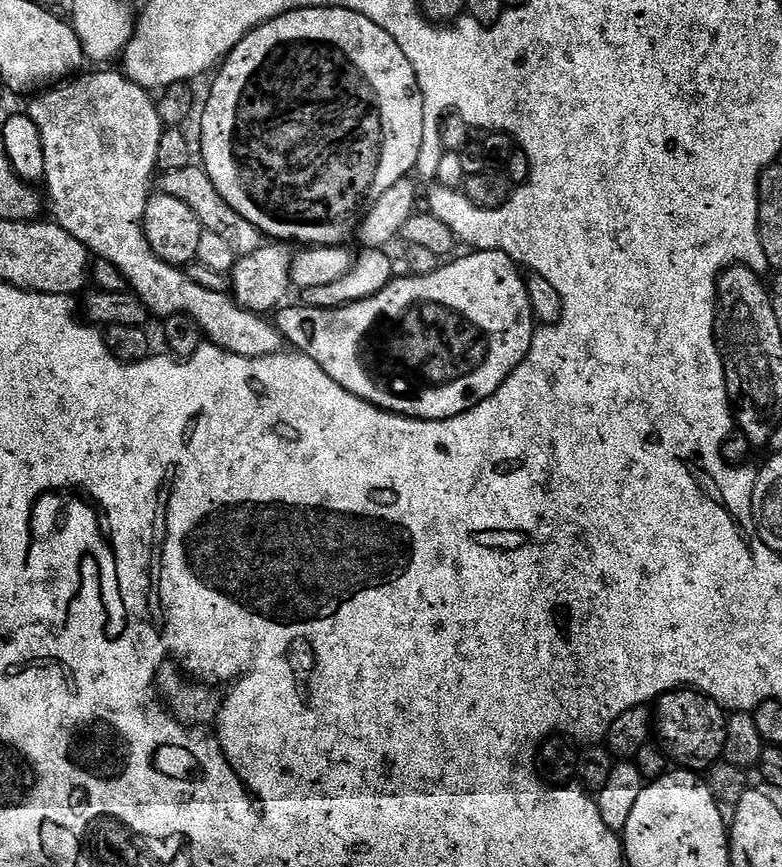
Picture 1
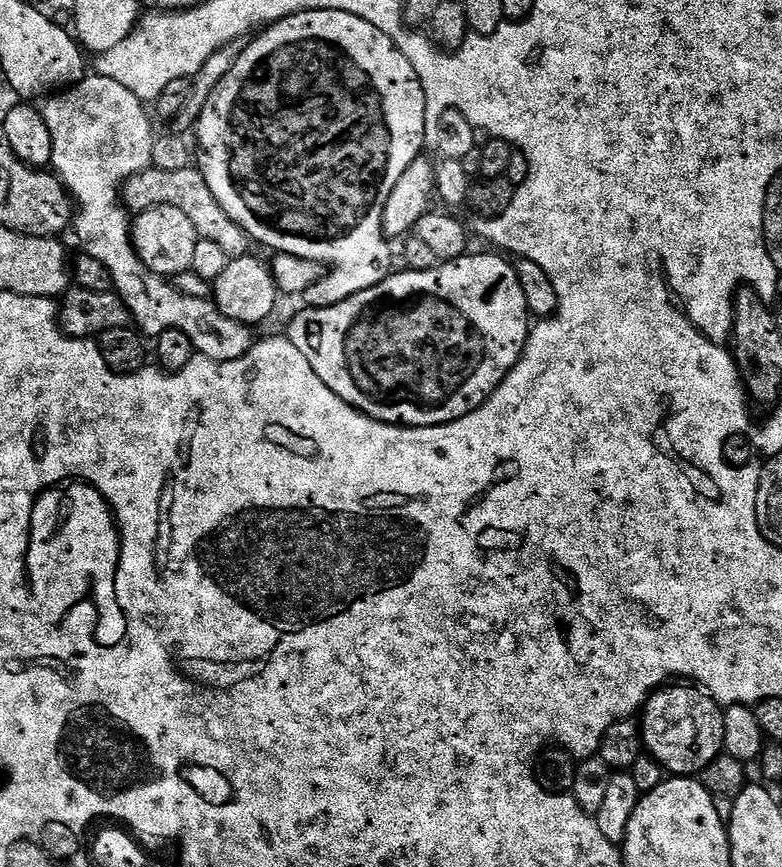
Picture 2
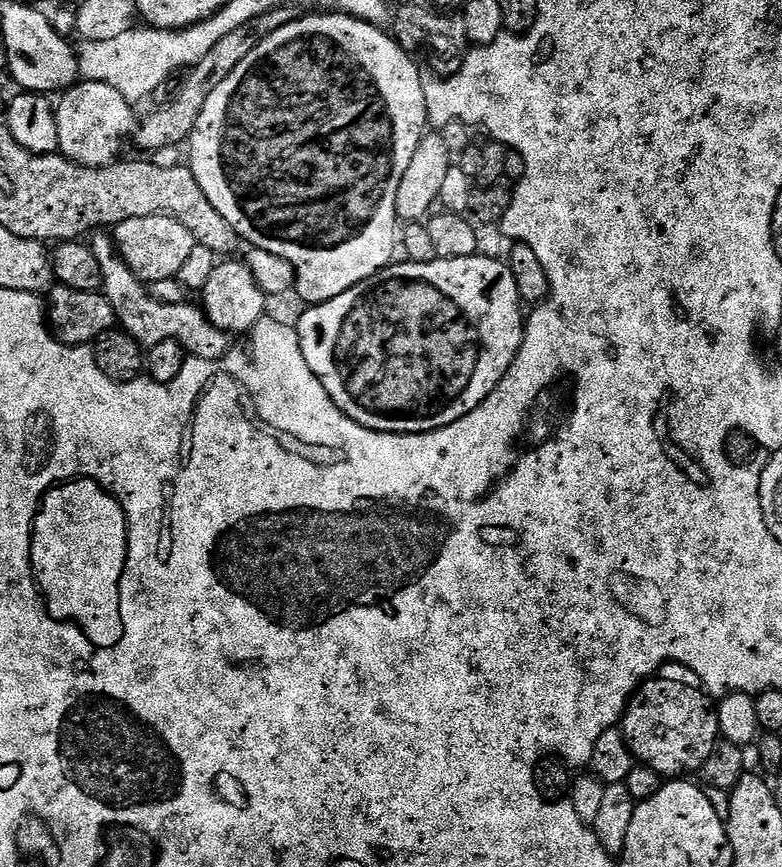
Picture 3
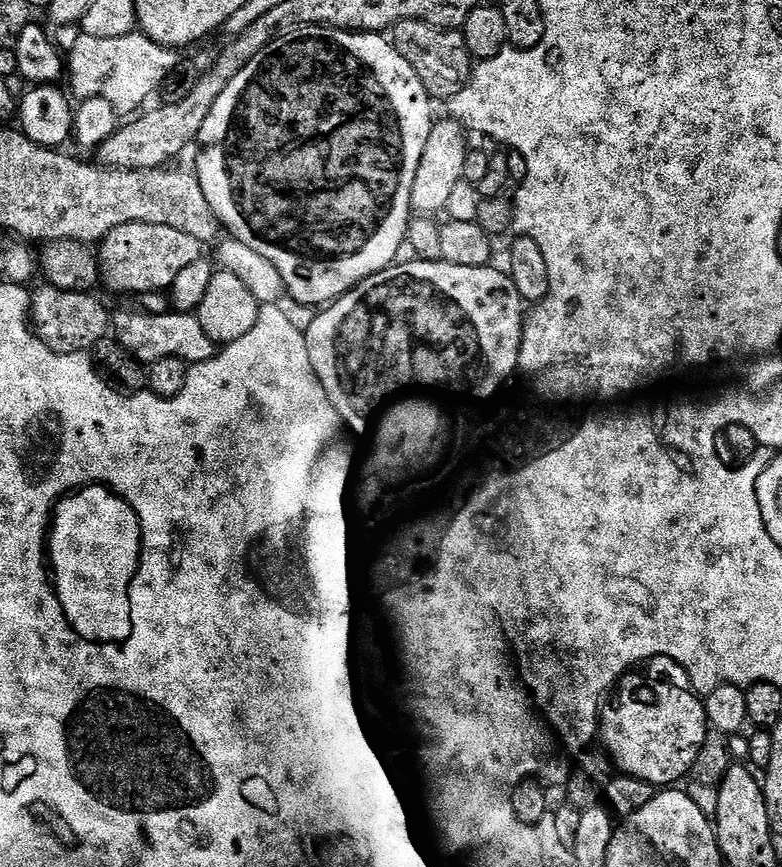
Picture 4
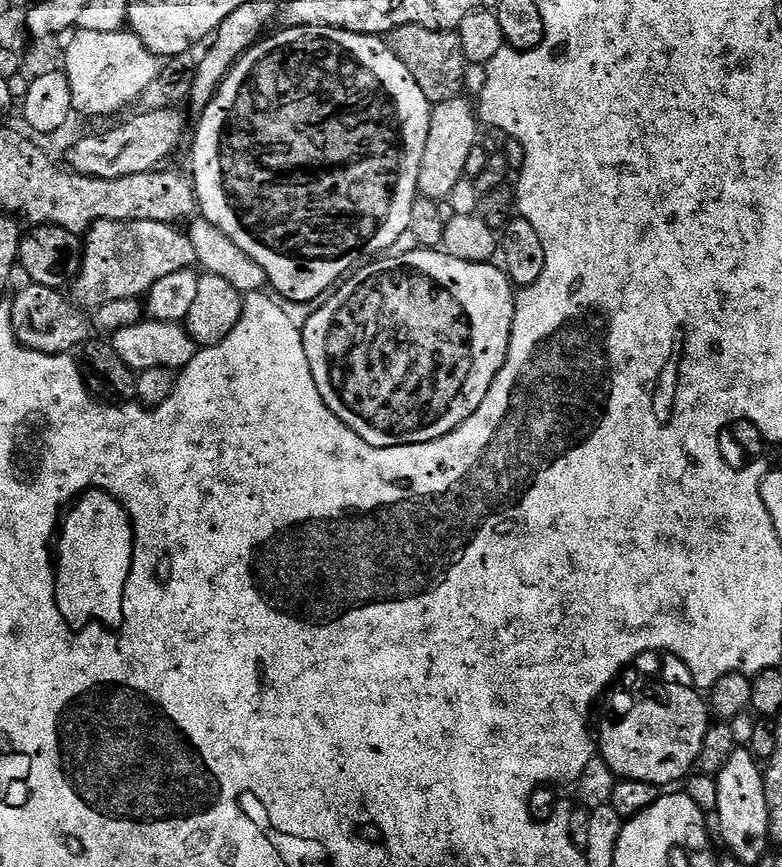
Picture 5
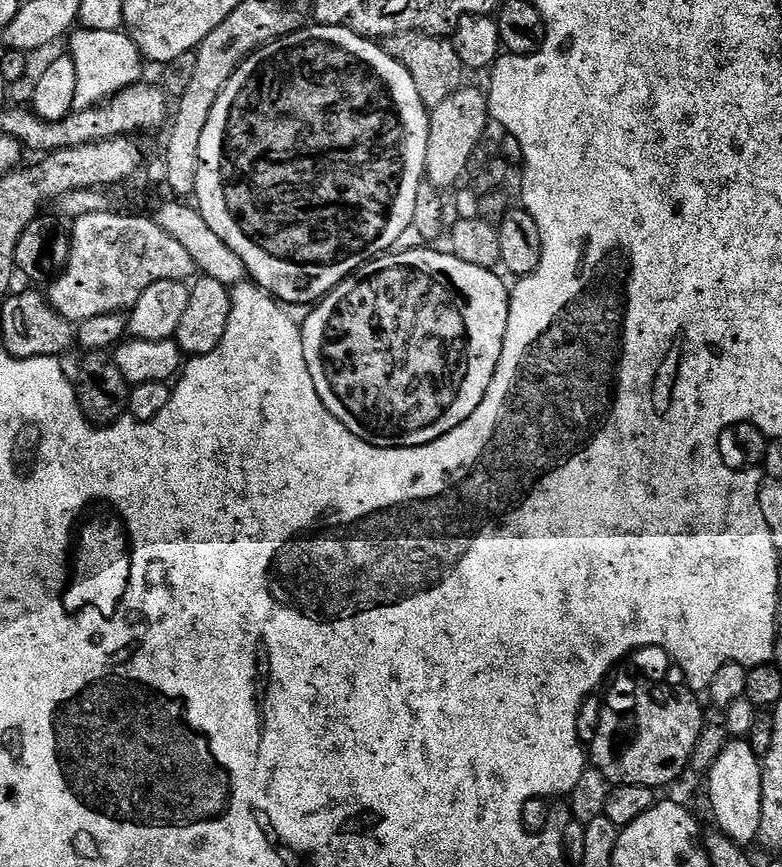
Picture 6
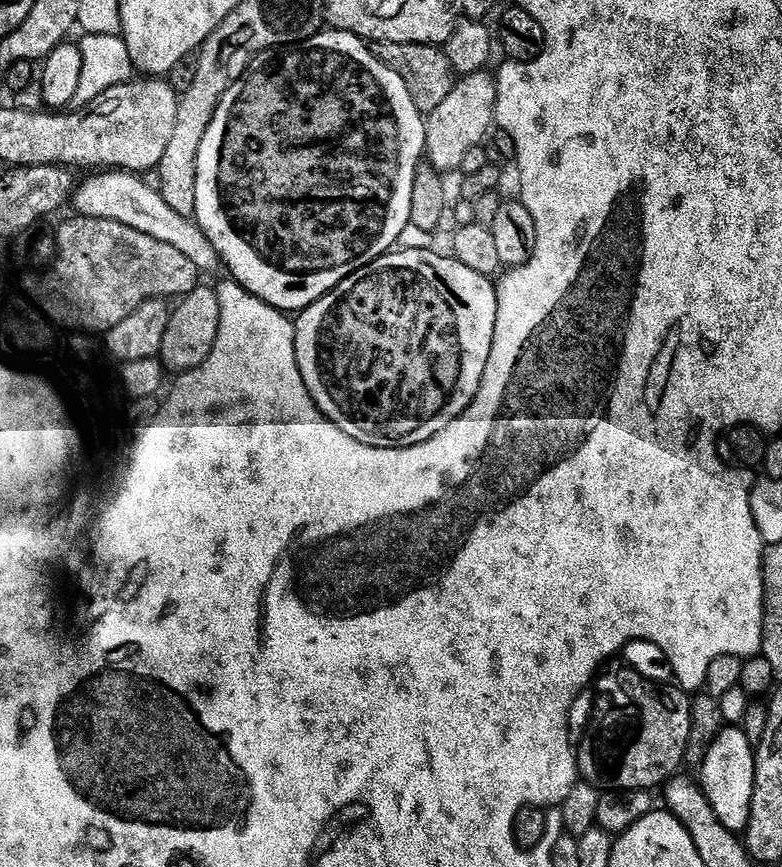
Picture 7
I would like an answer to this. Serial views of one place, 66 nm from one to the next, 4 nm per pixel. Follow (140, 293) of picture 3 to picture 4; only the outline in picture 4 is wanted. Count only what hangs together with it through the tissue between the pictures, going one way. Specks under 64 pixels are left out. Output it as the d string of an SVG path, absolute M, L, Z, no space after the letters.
M141 310L134 312L120 312L111 317L110 328L116 340L141 364L147 366L158 362L162 358L177 356L189 365L200 364L203 360L215 356L218 346L202 330L195 314L171 310L166 313L150 313Z

